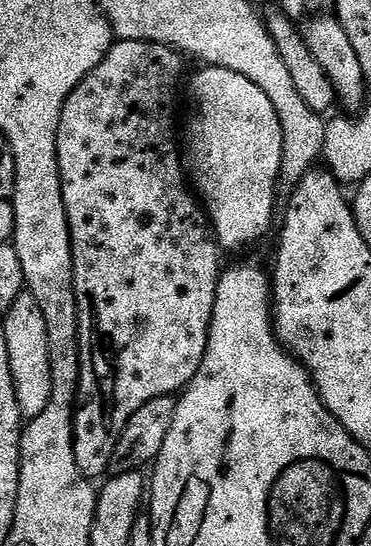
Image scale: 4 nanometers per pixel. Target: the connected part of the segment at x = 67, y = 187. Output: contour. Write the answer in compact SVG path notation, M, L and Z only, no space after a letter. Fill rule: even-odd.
M118 40L110 47L109 53L75 87L63 107L57 136L57 162L61 176L63 203L69 220L69 238L73 248L73 286L77 296L79 311L79 331L81 332L81 388L79 404L73 419L73 446L75 459L83 476L97 479L104 469L113 464L113 452L135 411L151 399L177 395L188 386L205 358L209 342L209 328L213 322L213 308L217 298L217 284L221 281L222 254L215 240L215 234L199 204L191 192L183 172L183 157L177 154L177 133L173 130L173 108L177 105L177 80L181 77L181 61L168 45L156 45L150 41Z

